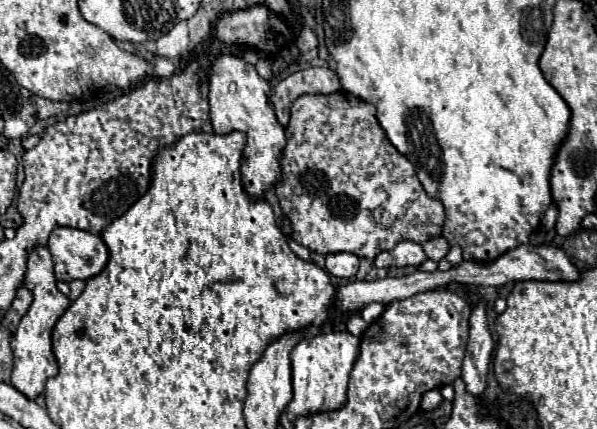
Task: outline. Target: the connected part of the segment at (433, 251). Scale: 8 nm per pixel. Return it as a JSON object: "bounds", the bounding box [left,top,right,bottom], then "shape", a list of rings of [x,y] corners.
{"bounds":[422,236,450,262],"shape":[[[438,236],[438,238],[432,238],[432,240],[424,242],[422,248],[424,248],[424,252],[426,252],[426,256],[428,256],[430,260],[440,262],[440,260],[448,254],[450,244],[448,244],[448,240],[446,240],[444,236]]]}

